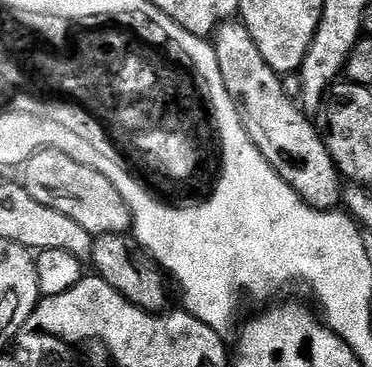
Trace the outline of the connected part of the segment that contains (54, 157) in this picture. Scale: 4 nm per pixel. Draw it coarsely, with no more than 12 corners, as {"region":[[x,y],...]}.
{"region":[[58,148],[21,184],[93,235],[126,234],[131,212],[106,175]]}

